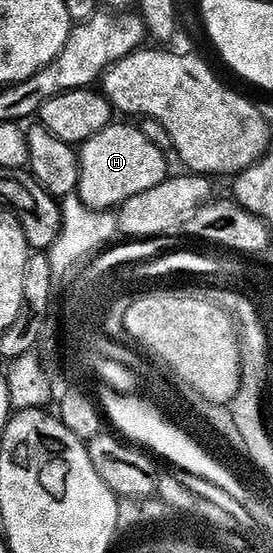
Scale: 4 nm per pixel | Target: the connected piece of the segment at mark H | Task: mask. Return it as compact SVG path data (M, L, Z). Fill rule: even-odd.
M112 122L78 149L80 180L77 193L85 206L115 210L134 195L153 189L169 176L165 152L149 142L138 126Z

